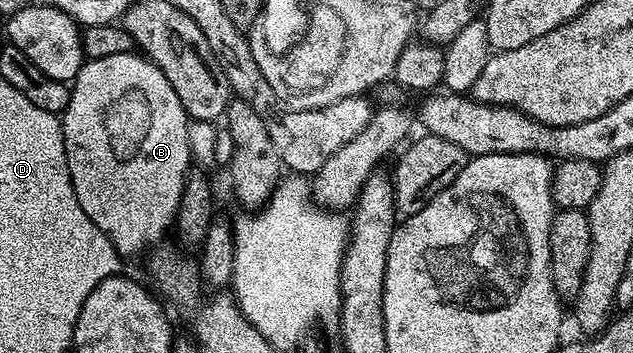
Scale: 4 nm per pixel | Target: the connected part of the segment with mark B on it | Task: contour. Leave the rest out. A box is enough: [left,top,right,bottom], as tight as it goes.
[60,52,191,258]

